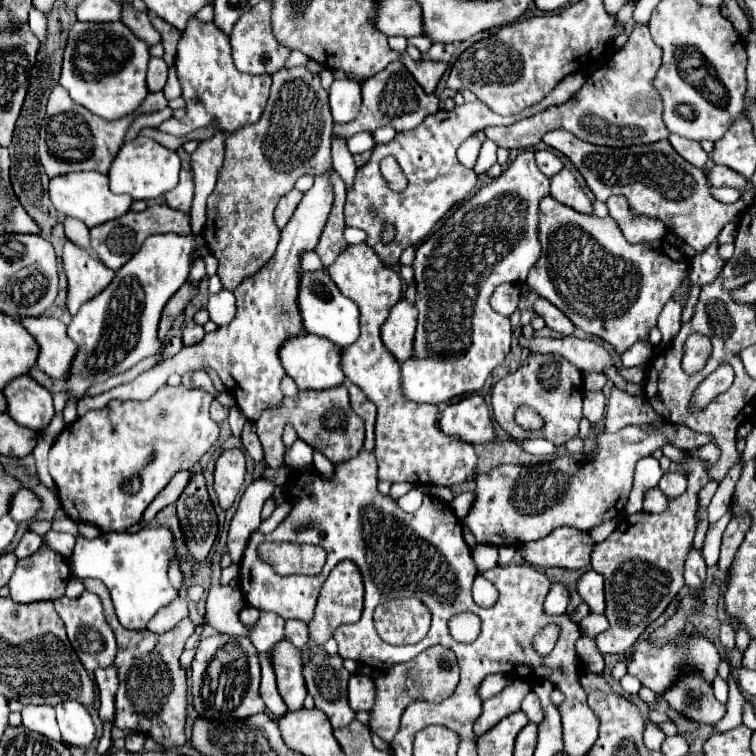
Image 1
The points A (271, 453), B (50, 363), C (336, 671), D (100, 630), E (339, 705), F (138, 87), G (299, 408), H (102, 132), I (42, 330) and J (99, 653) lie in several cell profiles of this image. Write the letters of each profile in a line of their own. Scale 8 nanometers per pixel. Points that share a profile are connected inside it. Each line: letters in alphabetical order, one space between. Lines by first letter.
A G
B I
C E
D J
F
H

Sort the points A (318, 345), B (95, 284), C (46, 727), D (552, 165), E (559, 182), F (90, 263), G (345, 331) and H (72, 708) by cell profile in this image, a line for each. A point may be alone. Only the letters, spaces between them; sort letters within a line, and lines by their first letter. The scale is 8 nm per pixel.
A
B F
C
D
E
G
H

